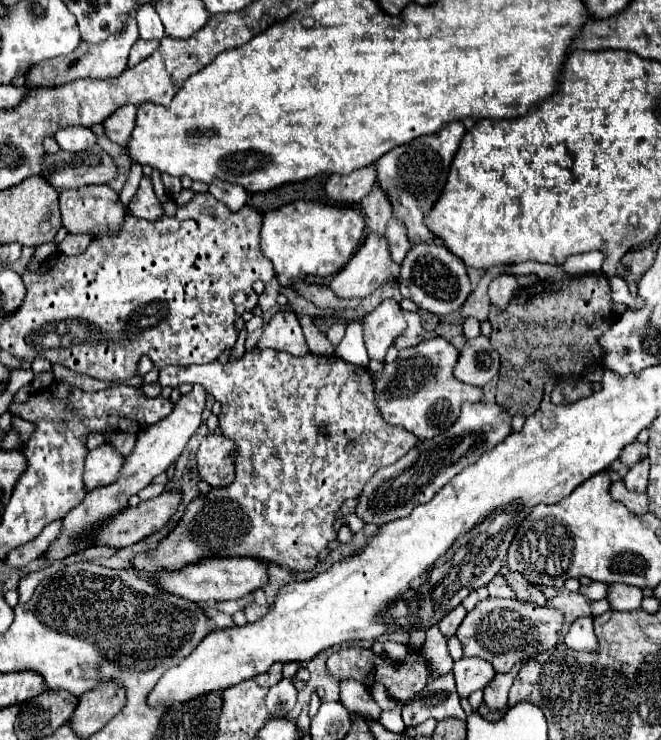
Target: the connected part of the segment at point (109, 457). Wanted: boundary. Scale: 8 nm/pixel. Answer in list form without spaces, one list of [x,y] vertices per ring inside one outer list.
[[[102,444],[96,450],[90,450],[84,460],[84,488],[86,492],[98,486],[112,484],[124,464],[124,456],[116,452],[110,444]]]

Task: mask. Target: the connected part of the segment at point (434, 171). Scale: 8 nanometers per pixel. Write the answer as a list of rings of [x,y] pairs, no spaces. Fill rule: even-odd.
[[[462,122],[446,124],[442,132],[436,132],[434,136],[420,136],[418,140],[412,140],[410,144],[402,144],[386,152],[386,156],[382,156],[376,162],[376,170],[378,170],[376,184],[388,194],[394,208],[394,216],[406,224],[408,238],[412,244],[430,242],[430,240],[438,242],[438,238],[424,226],[424,214],[430,212],[432,204],[440,196],[452,158],[464,134],[466,134],[466,128]]]

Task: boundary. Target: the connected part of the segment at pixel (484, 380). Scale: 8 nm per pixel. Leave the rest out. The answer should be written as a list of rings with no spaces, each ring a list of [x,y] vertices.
[[[486,336],[472,338],[460,350],[458,362],[454,366],[454,376],[460,382],[472,386],[486,386],[500,370],[498,352],[492,348]]]

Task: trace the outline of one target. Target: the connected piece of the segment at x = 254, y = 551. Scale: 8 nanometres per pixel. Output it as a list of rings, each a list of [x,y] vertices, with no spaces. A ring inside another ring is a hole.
[[[248,350],[238,362],[220,364],[210,362],[202,366],[178,368],[170,366],[160,370],[158,382],[162,386],[176,388],[190,382],[204,386],[220,404],[220,432],[232,438],[238,446],[236,478],[226,488],[214,488],[208,496],[200,496],[190,502],[182,522],[160,542],[160,546],[148,554],[138,554],[134,566],[148,578],[154,578],[160,568],[182,568],[190,562],[198,562],[210,556],[248,556],[266,562],[288,566],[296,572],[312,570],[318,564],[320,550],[328,542],[336,540],[332,528],[336,512],[344,500],[362,492],[366,480],[388,464],[394,464],[410,448],[418,444],[418,438],[404,428],[390,426],[382,420],[374,404],[374,384],[368,368],[344,362],[338,356],[308,354],[296,358],[282,350]],[[320,426],[328,428],[328,436],[320,434]]]

